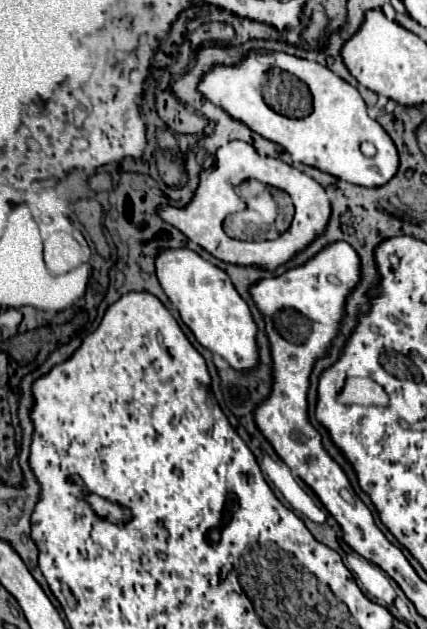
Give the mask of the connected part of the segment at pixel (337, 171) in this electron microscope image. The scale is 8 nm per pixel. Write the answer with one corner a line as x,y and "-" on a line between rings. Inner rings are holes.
253,52
239,66
215,66
203,76
199,92
209,98
209,102
227,110
235,120
245,122
253,132
283,146
295,162
303,162
339,180
365,188
383,186
393,178
393,174
397,174
399,152
389,134
379,126
379,122
367,114
367,106
357,88
317,62
309,62
283,52
-
269,66
281,66
281,70
297,74
297,78
301,78
309,86
309,90
313,90
315,110
311,116
285,118
283,114
273,114
273,110
265,106
265,100
261,98
261,82
-
365,140
375,144
375,158
367,158
361,154
359,146

